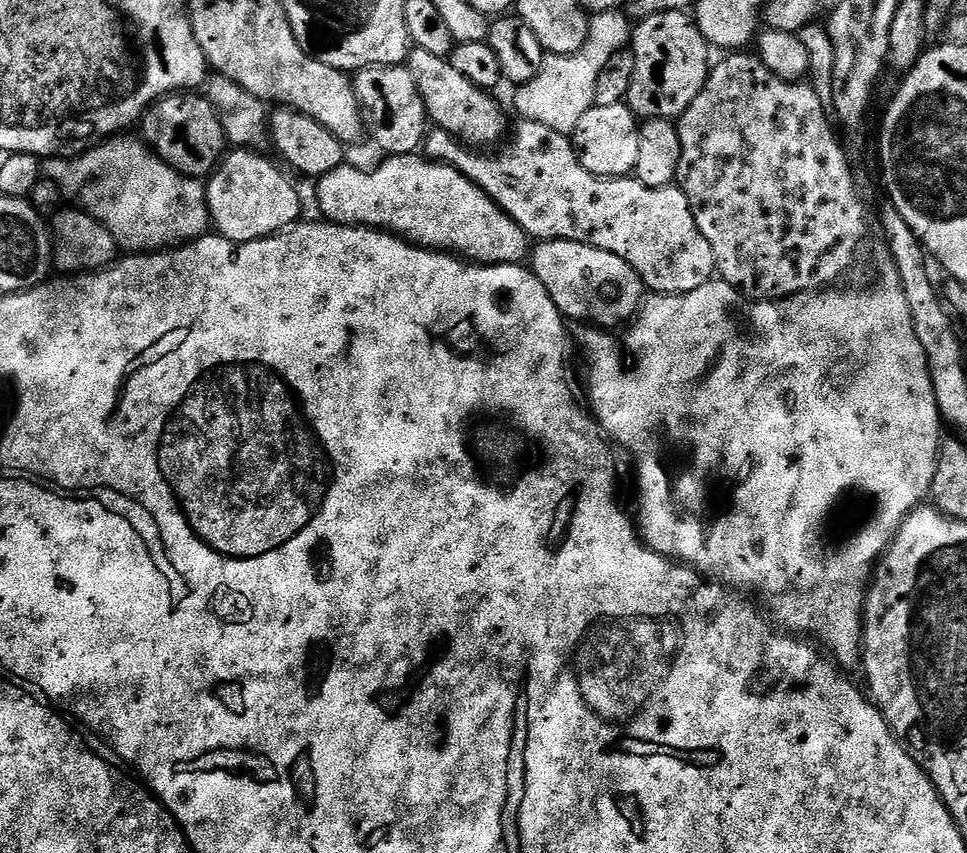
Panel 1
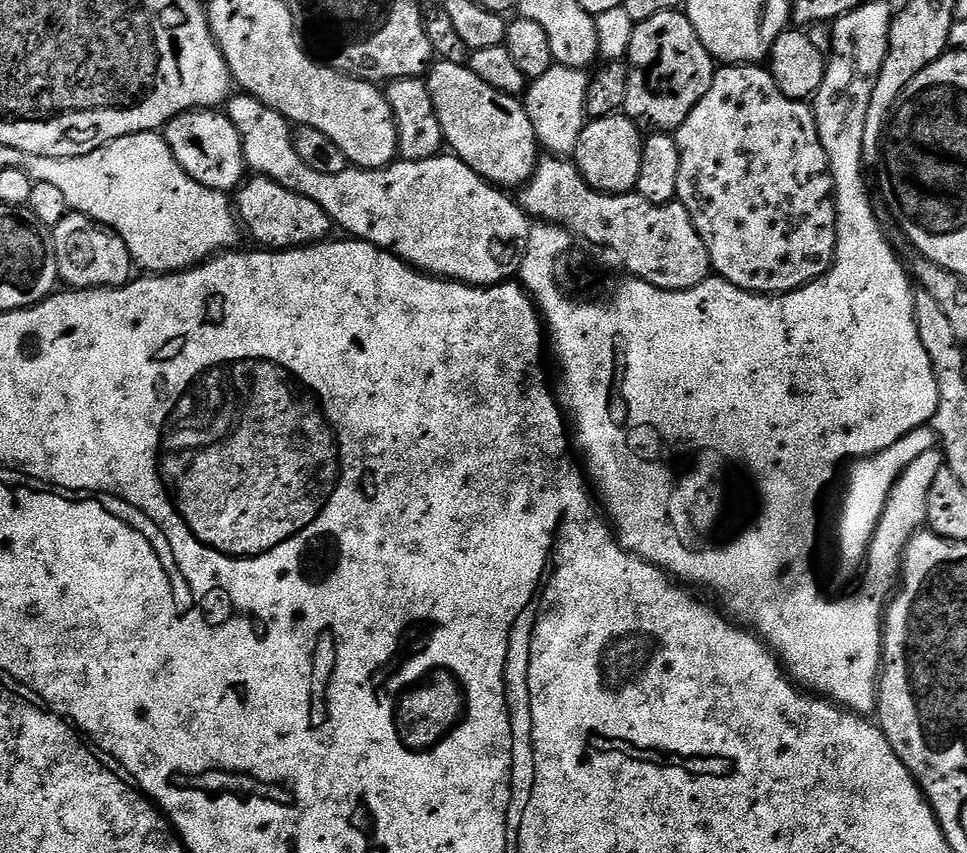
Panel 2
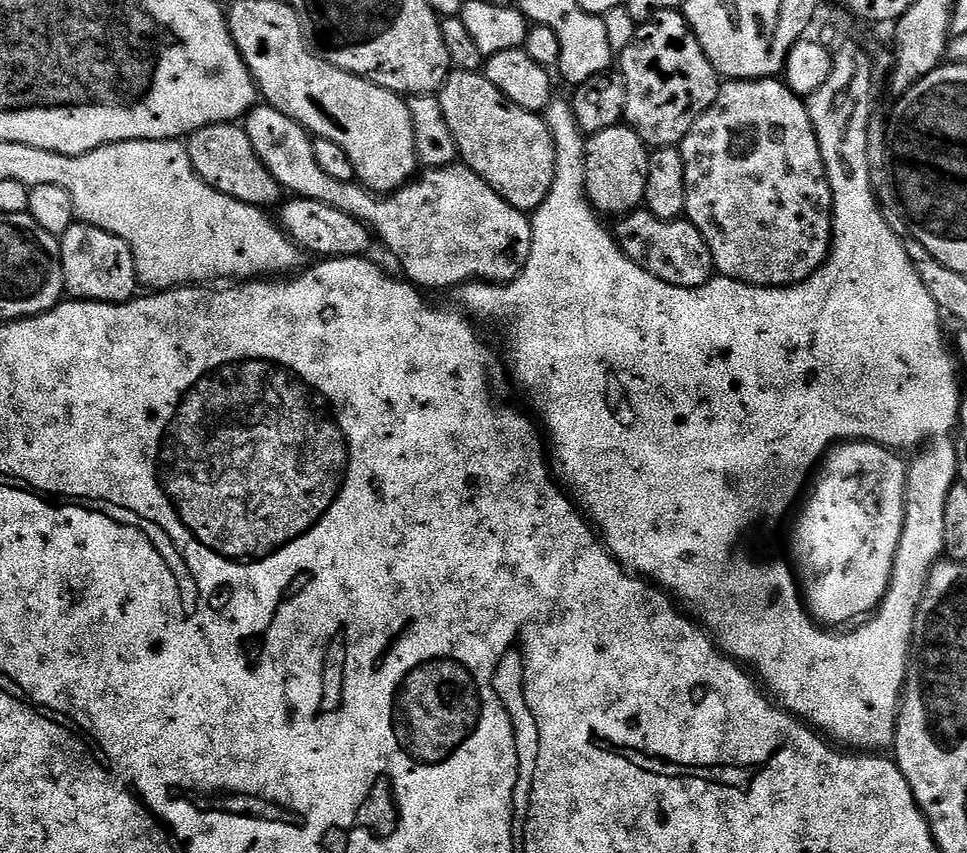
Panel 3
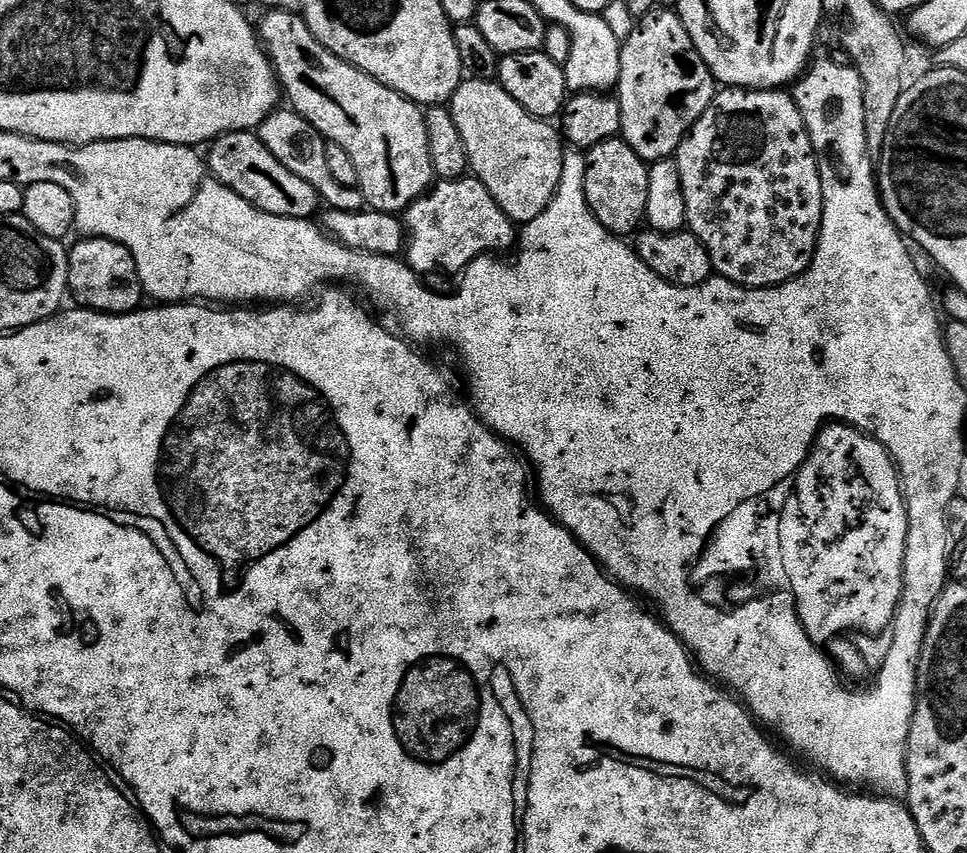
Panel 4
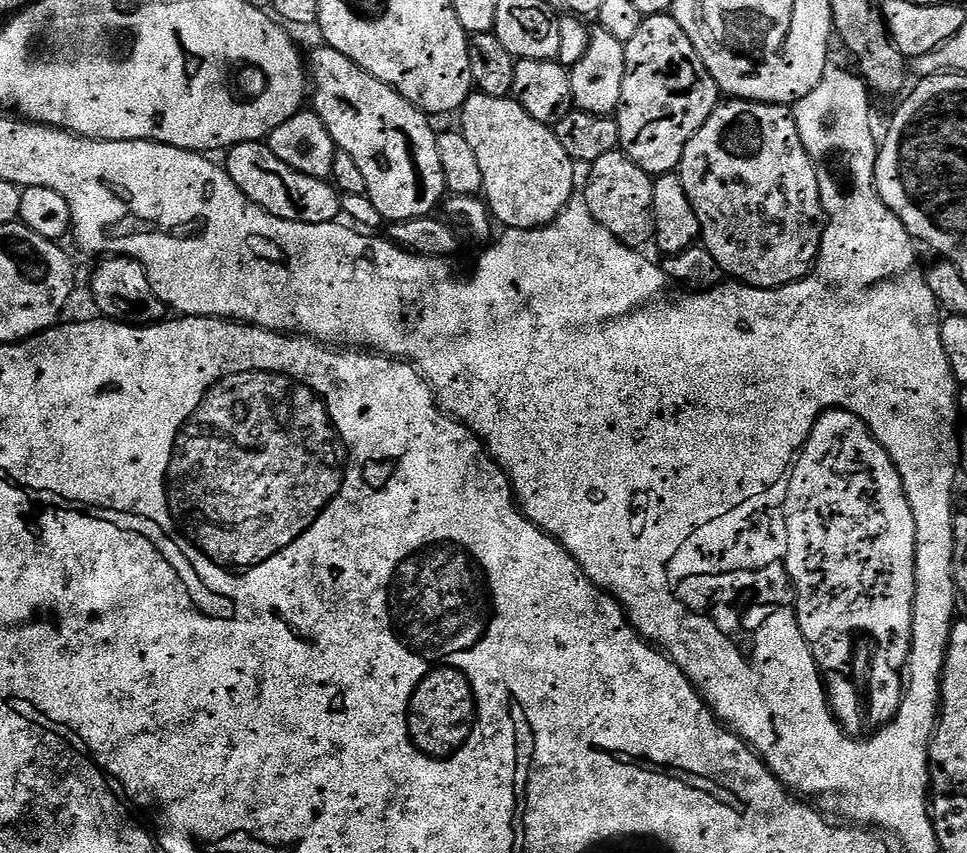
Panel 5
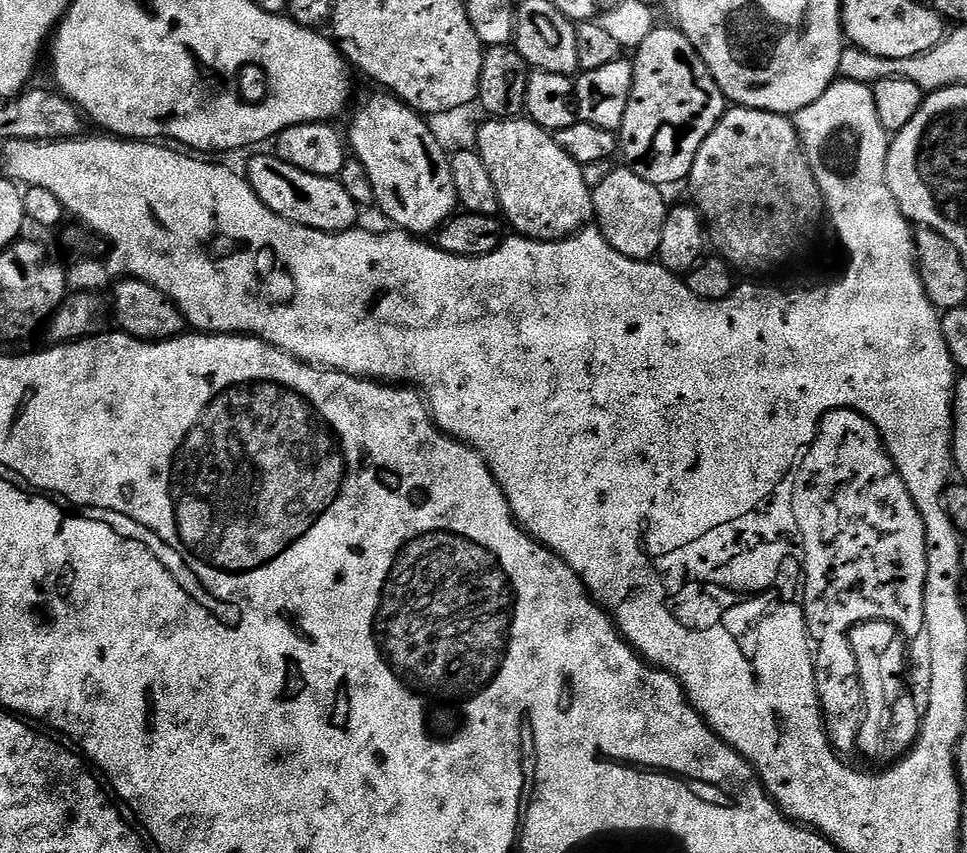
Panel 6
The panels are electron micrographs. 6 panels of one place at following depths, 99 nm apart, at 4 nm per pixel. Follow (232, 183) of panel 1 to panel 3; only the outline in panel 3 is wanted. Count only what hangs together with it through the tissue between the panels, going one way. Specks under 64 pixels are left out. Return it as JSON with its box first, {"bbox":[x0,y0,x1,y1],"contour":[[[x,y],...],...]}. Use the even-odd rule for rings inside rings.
{"bbox":[278,196,374,258],"contour":[[[298,196],[285,199],[279,205],[278,211],[280,211],[278,223],[289,240],[305,253],[313,252],[316,258],[364,256],[371,253],[368,251],[372,248],[372,240],[374,244],[372,229],[358,218],[334,206],[326,206],[326,202],[314,202],[310,198]]]}

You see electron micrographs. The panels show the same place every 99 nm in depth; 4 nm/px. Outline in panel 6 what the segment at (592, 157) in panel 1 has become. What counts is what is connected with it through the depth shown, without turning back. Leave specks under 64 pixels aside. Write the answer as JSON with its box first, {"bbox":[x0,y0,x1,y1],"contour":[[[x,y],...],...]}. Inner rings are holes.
{"bbox":[592,166,669,261],"contour":[[[619,166],[608,172],[592,188],[592,210],[595,227],[622,254],[631,260],[651,261],[659,253],[662,242],[662,226],[666,222],[669,205],[664,204],[664,196],[657,185],[638,178],[632,169]]]}

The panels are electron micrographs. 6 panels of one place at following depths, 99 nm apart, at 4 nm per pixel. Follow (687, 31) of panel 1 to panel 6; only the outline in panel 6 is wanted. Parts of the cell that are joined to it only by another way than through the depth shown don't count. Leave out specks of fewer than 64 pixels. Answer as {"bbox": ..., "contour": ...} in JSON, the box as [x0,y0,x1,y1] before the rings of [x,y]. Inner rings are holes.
{"bbox":[618,27,726,186],"contour":[[[679,27],[656,29],[634,50],[632,89],[618,133],[618,152],[638,178],[657,186],[687,181],[694,158],[726,111],[726,97]]]}

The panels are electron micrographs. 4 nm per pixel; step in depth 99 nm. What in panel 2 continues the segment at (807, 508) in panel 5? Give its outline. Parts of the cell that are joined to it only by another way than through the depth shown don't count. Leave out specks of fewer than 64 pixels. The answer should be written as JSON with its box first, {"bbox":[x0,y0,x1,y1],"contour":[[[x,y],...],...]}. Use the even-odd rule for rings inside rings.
{"bbox":[844,426,940,564],"contour":[[[930,426],[915,428],[894,442],[894,446],[873,451],[873,456],[855,461],[856,476],[852,476],[852,496],[848,496],[848,508],[844,512],[844,560],[848,560],[848,564],[856,564],[856,560],[864,556],[864,544],[868,544],[868,536],[872,536],[872,524],[876,524],[880,508],[887,508],[896,481],[918,458],[935,453],[939,444],[940,435]]]}

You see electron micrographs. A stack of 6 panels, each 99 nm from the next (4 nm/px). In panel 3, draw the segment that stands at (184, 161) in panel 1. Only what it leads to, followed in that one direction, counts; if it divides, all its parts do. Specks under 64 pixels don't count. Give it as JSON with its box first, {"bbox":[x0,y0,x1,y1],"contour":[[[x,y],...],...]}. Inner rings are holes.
{"bbox":[186,123,282,209],"contour":[[[239,123],[206,126],[187,137],[186,147],[190,154],[192,169],[207,184],[214,186],[214,190],[263,209],[267,209],[268,204],[276,206],[281,203],[282,189],[279,182],[270,174],[270,170],[266,170],[254,146],[250,146],[250,138]]]}

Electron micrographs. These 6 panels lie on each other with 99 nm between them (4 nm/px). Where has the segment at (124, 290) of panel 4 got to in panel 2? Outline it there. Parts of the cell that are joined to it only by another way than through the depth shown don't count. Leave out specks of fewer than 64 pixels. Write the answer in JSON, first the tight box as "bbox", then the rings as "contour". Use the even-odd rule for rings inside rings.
{"bbox":[50,211,134,289],"contour":[[[69,211],[58,226],[50,230],[54,254],[58,262],[58,274],[69,289],[78,288],[121,288],[134,276],[134,265],[126,242],[118,238],[111,228],[97,224],[96,221],[83,216],[81,212]]]}

